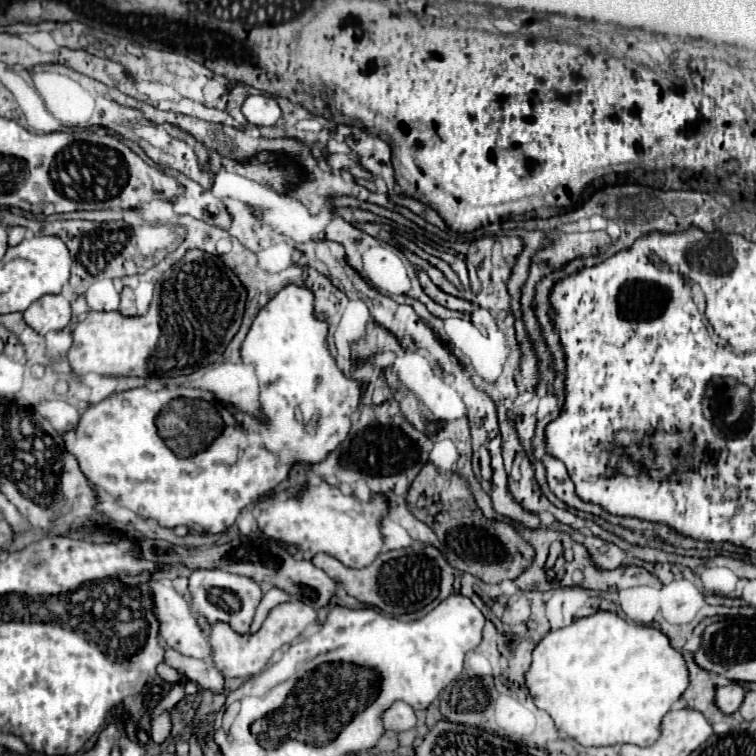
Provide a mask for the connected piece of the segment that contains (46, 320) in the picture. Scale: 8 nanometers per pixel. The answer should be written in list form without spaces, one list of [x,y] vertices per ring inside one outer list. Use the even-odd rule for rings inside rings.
[[[62,294],[42,296],[24,312],[24,322],[40,336],[50,330],[62,330],[70,322],[70,302]]]

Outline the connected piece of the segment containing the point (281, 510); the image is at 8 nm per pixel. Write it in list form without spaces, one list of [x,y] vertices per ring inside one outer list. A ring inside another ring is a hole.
[[[322,482],[320,486],[308,486],[298,496],[288,492],[272,494],[254,508],[260,528],[266,536],[284,544],[296,544],[306,560],[312,560],[318,552],[324,552],[340,560],[348,568],[364,568],[374,562],[382,550],[382,534],[378,518],[386,514],[386,500],[374,496],[368,504],[360,504],[354,496],[344,496],[340,488]]]

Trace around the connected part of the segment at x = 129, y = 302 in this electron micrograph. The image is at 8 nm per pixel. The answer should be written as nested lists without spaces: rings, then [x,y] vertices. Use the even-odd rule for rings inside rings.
[[[124,288],[122,290],[122,296],[120,296],[120,312],[122,316],[136,316],[136,304],[134,304],[134,292],[130,288]]]

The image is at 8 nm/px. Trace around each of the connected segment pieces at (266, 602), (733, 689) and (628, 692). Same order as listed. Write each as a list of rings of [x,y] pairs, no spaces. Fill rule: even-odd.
[[[278,588],[268,590],[268,592],[264,594],[258,610],[256,610],[254,622],[252,622],[252,626],[250,626],[250,634],[258,632],[260,626],[262,626],[262,622],[264,622],[264,618],[268,616],[268,612],[270,612],[274,606],[278,606],[278,604],[282,604],[282,602],[286,602],[286,600],[290,600],[290,596],[286,596],[286,592],[282,592],[282,590],[278,590]]]
[[[730,682],[728,686],[716,688],[714,702],[722,714],[734,714],[740,708],[742,700],[744,700],[744,690],[736,682]]]
[[[596,612],[580,618],[566,628],[548,632],[532,652],[532,664],[526,672],[526,686],[534,704],[548,712],[558,730],[566,732],[582,746],[636,744],[650,746],[658,740],[662,716],[688,688],[688,672],[682,654],[670,646],[670,640],[656,628],[626,622],[614,612]]]

